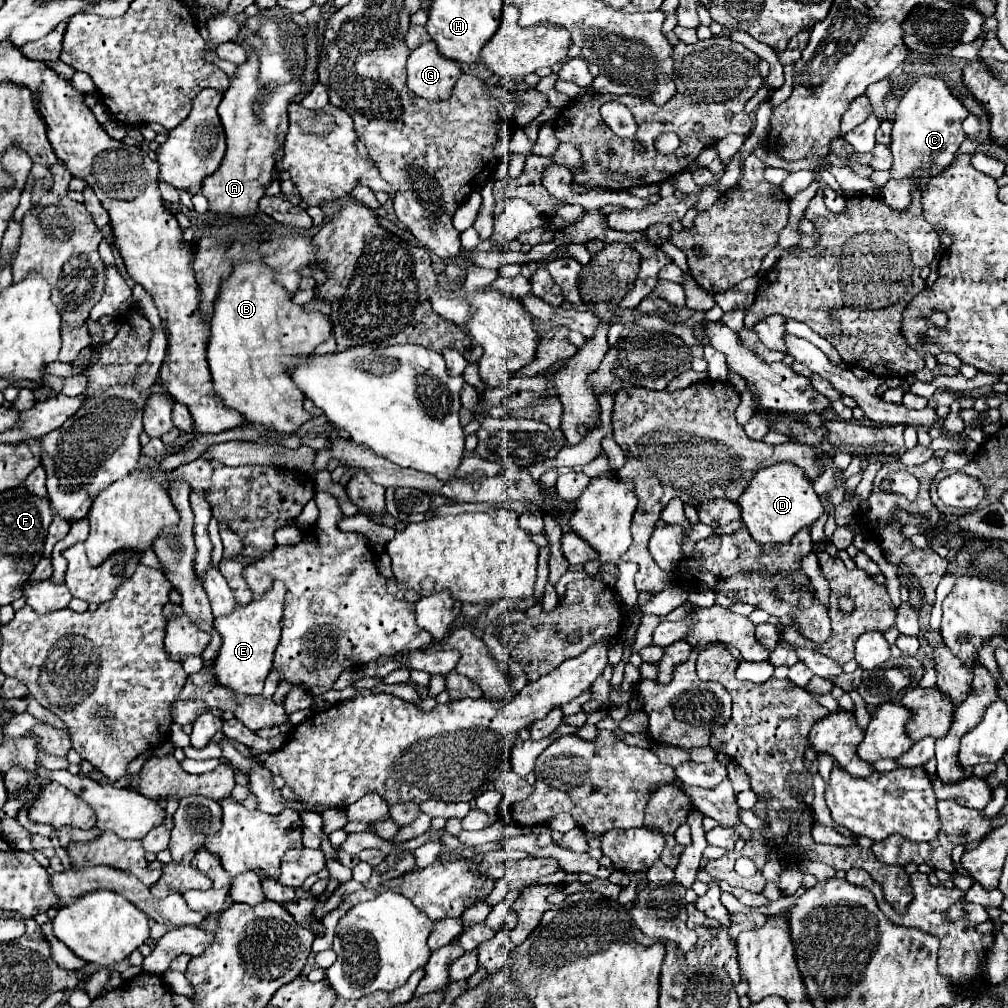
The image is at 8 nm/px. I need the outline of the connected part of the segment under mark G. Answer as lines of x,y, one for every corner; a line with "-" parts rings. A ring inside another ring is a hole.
423,42
411,50
407,60
407,86
427,100
447,100
461,76
459,64
449,64
435,48
435,42

